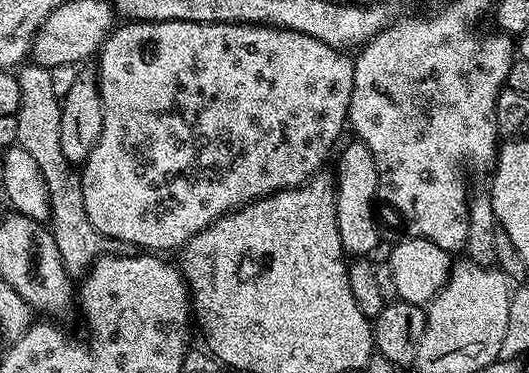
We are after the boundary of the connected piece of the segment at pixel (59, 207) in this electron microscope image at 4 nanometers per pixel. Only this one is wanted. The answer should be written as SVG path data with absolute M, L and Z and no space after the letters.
M36 63L22 66L17 73L20 85L20 107L16 111L18 124L17 144L34 156L35 163L47 182L49 195L49 230L59 249L64 269L71 279L85 276L90 266L101 256L118 256L130 252L131 247L124 241L113 240L103 235L89 219L83 207L82 195L75 191L75 177L71 175L71 163L62 153L59 140L60 102L49 86L50 70Z

